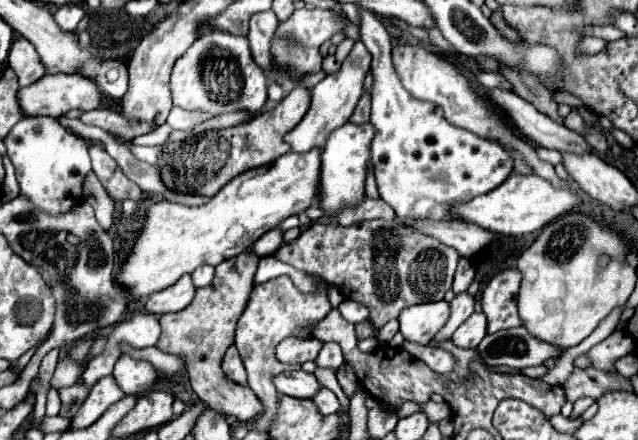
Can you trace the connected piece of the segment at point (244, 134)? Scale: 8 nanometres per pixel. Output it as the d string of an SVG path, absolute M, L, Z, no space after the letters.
M294 86L294 90L272 110L262 112L244 124L222 130L208 130L180 142L166 142L164 152L156 162L164 186L180 194L200 194L212 198L238 174L272 164L274 160L290 152L288 144L284 142L284 134L290 132L304 118L308 106L310 90Z

